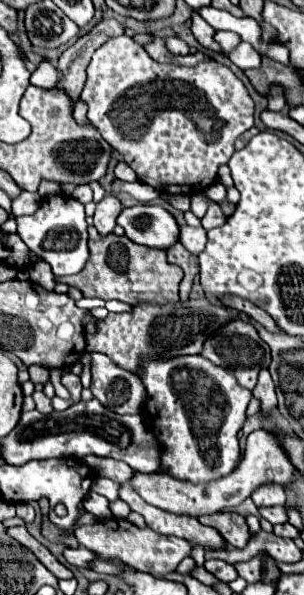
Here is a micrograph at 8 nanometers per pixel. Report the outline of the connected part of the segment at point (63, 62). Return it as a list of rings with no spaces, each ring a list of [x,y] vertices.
[[[100,21],[98,25],[92,27],[92,31],[82,35],[70,49],[66,49],[60,55],[60,59],[56,61],[56,67],[64,75],[64,77],[60,77],[56,89],[62,89],[70,97],[72,109],[74,109],[76,99],[86,81],[86,67],[90,63],[92,53],[100,45],[104,45],[110,37],[116,37],[122,33],[124,33],[124,25],[120,25],[118,21]]]

